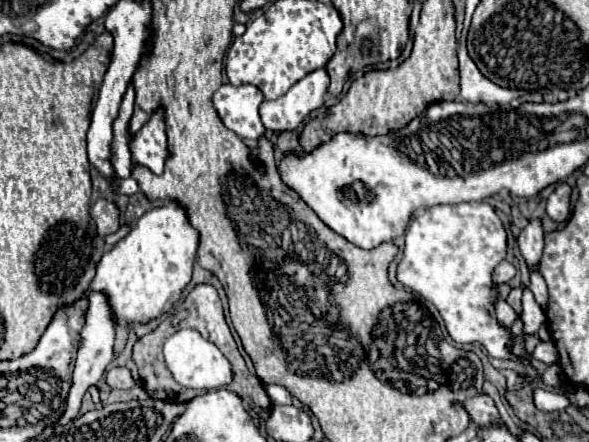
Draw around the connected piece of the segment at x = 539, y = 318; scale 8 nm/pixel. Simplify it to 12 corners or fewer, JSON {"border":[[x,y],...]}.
{"border":[[523,289],[523,331],[537,333],[547,321],[545,311]]}

